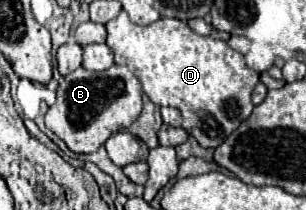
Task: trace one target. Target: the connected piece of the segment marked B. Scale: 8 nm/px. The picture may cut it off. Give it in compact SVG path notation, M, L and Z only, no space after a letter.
M113 64L103 72L77 68L67 74L57 88L57 102L45 114L45 126L53 130L69 150L77 154L95 152L105 140L129 128L141 114L141 84L127 66Z

